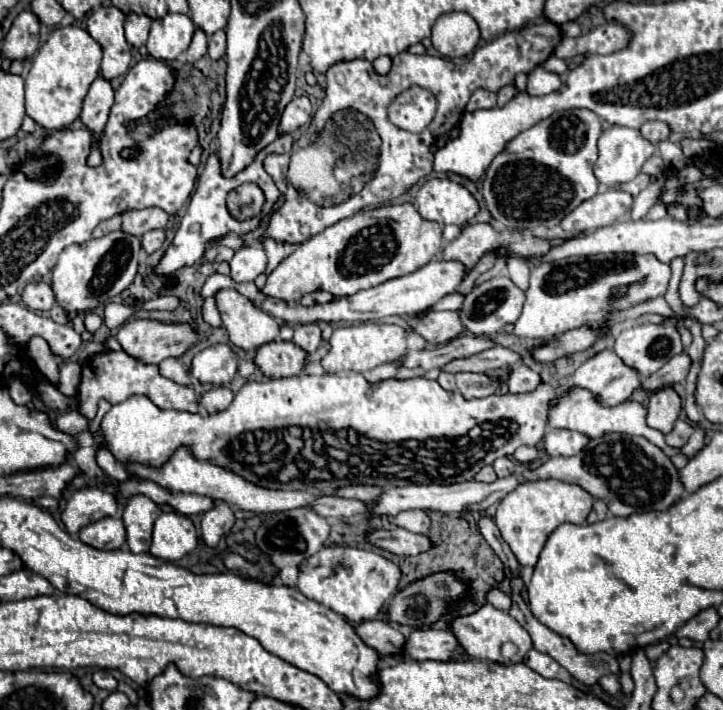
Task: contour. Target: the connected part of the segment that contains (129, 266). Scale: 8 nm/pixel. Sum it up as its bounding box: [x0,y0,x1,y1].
[51,230,141,314]

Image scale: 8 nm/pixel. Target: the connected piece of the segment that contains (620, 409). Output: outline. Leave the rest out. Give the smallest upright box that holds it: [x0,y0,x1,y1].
[547,388,667,449]

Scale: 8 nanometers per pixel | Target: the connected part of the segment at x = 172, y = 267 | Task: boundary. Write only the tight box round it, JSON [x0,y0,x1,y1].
[157,134,293,274]

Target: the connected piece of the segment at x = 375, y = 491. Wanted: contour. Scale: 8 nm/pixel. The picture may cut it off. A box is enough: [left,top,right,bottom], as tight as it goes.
[337,484,381,502]

